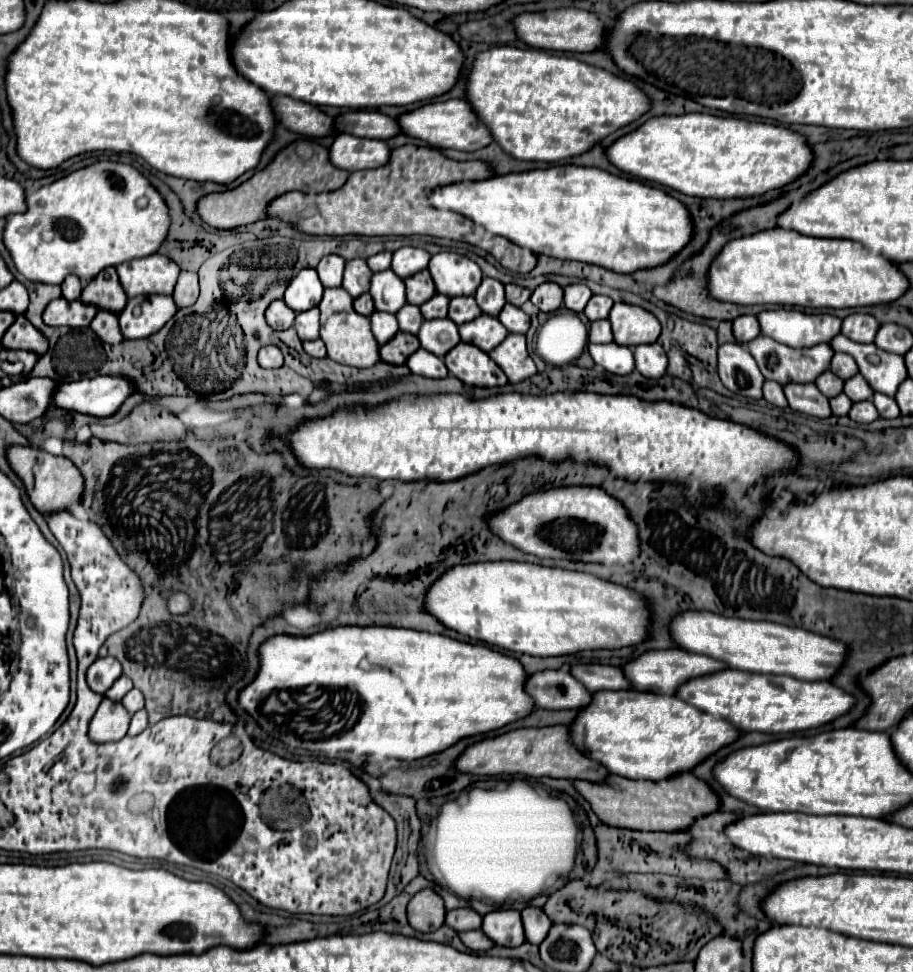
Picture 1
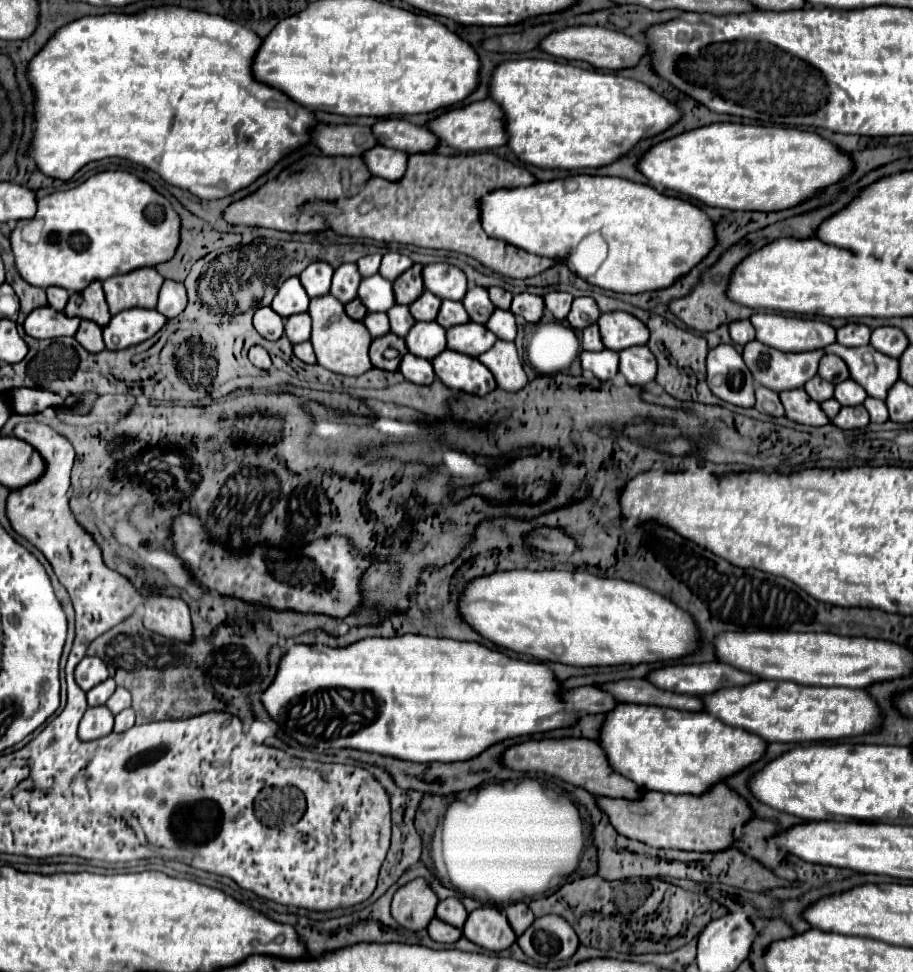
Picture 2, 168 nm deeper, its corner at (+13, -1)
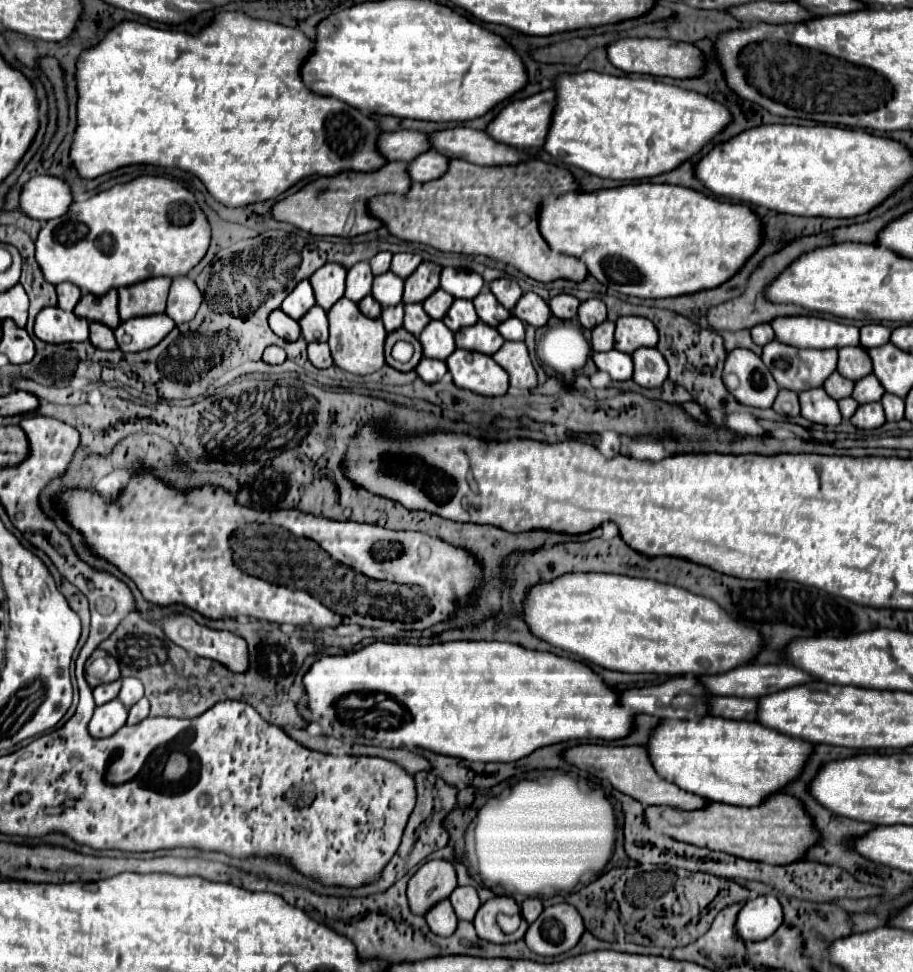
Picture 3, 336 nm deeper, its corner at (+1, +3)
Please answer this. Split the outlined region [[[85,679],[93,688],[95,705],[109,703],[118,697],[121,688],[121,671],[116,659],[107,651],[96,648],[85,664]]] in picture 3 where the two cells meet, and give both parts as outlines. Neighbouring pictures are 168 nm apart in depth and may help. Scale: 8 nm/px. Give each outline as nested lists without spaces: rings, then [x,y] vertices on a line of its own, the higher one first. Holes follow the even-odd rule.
[[[96,648],[85,664],[85,679],[91,688],[121,679],[116,659],[113,659],[107,651]]]
[[[118,679],[117,681],[104,683],[103,685],[98,685],[98,687],[93,688],[95,705],[104,705],[105,703],[109,703],[109,701],[116,699],[120,691],[121,684],[121,679]]]

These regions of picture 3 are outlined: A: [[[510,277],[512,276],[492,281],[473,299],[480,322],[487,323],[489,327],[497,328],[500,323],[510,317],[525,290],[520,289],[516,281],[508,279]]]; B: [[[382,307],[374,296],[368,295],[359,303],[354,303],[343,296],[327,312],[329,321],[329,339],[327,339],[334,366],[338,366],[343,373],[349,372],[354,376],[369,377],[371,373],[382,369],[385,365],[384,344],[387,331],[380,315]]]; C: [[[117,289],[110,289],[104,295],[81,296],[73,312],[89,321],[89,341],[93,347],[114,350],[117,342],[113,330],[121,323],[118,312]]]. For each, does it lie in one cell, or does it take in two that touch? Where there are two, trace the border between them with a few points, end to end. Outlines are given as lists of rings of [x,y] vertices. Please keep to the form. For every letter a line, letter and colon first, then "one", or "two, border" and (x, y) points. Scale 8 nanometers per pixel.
A: two, border (487, 286), (493, 295), (511, 312)
B: two, border (357, 303), (357, 307), (364, 314), (372, 318), (378, 318)
C: two, border (89, 322), (95, 320), (113, 329)

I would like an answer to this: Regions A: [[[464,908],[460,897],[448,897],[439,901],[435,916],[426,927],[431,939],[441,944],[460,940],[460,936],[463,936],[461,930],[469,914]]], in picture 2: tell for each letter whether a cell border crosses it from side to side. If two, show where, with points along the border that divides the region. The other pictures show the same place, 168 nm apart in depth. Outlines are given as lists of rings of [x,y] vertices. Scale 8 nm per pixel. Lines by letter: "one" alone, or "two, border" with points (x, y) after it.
A: two, border (434, 916), (448, 922), (461, 929)

